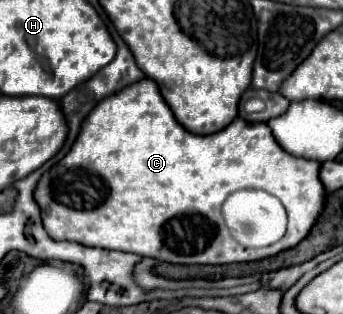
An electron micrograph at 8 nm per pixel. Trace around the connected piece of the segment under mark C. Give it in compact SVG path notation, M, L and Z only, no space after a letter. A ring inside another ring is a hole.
M142 79L106 97L92 109L70 153L44 173L34 195L42 209L44 227L56 241L64 239L88 247L128 251L166 263L224 265L278 255L296 247L310 233L326 203L320 165L320 161L286 153L266 123L248 123L238 117L218 133L194 135L176 121L160 95L158 83L154 79ZM238 189L262 189L282 201L288 213L288 231L280 241L262 249L250 249L242 247L230 235L222 217L222 203Z

